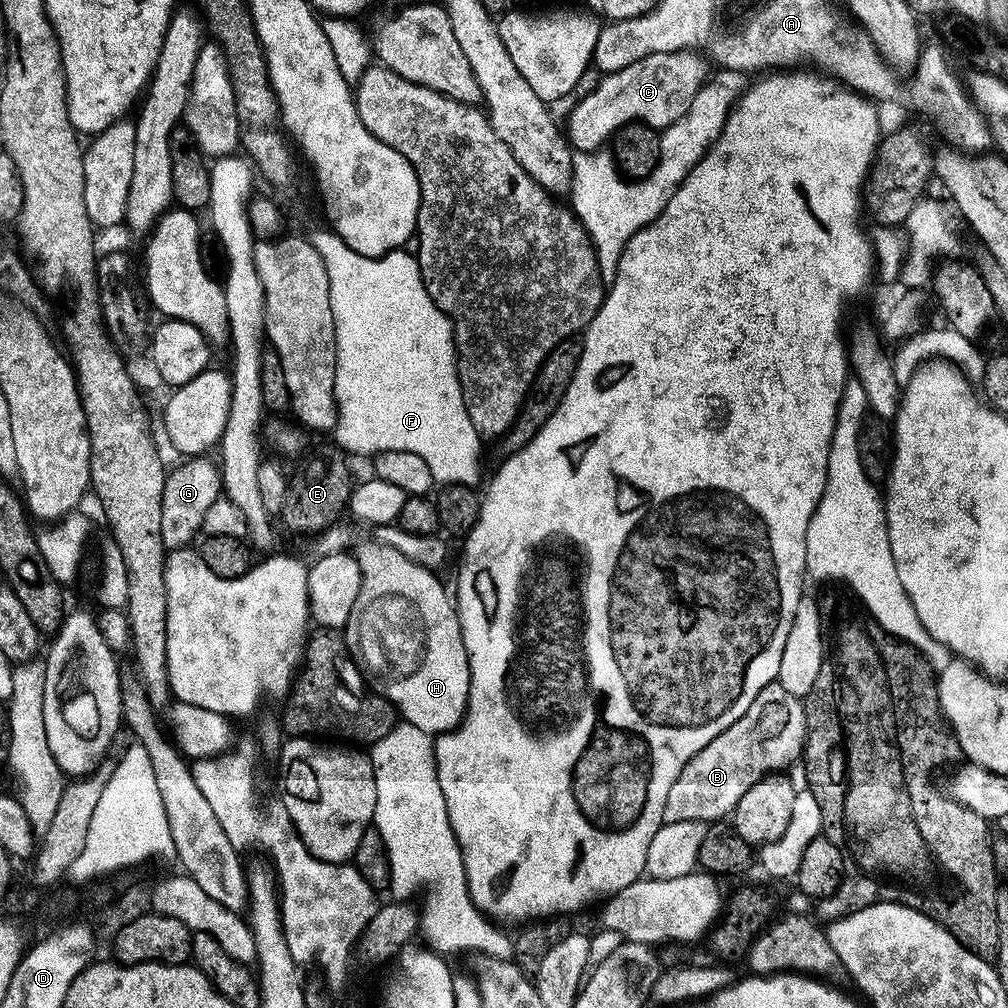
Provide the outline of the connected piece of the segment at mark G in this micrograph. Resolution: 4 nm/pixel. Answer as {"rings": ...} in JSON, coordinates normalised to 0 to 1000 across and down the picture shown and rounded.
{"rings":[[[207,451],[188,453],[177,464],[166,469],[161,492],[160,529],[166,547],[174,548],[185,543],[201,525],[204,508],[220,492],[220,474],[215,457]]]}

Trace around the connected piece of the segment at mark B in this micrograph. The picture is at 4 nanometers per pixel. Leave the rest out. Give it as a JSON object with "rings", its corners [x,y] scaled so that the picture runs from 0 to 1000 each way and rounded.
{"rings":[[[773,677],[761,679],[744,696],[744,704],[728,716],[712,732],[708,732],[673,768],[669,780],[665,782],[665,789],[661,792],[661,804],[659,805],[659,816],[665,815],[696,815],[705,818],[706,813],[714,813],[725,811],[726,805],[736,796],[736,790],[754,773],[763,767],[773,767],[775,764],[782,764],[786,757],[797,751],[798,743],[802,736],[802,721],[800,720],[800,708],[798,707],[798,696],[795,691],[784,688]]]}

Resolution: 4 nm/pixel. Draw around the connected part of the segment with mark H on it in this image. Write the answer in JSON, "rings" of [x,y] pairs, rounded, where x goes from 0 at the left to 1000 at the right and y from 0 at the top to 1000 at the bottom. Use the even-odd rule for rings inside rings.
{"rings":[[[367,538],[355,544],[351,553],[357,563],[357,584],[365,587],[365,591],[377,591],[377,587],[397,587],[397,591],[409,591],[409,595],[417,599],[421,615],[425,615],[425,659],[421,659],[421,663],[417,663],[417,667],[413,667],[405,679],[389,683],[386,699],[392,705],[394,702],[404,717],[415,720],[415,724],[420,726],[441,728],[452,725],[464,704],[464,692],[468,689],[468,666],[458,629],[448,631],[448,619],[438,619],[438,623],[433,621],[433,582],[438,578],[438,572],[378,539]],[[433,625],[438,625],[437,633],[433,633]]]}

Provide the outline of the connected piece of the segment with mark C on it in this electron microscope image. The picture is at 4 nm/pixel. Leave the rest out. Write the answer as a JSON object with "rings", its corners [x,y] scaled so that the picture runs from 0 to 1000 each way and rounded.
{"rings":[[[687,50],[645,54],[625,62],[625,65],[617,69],[596,74],[591,88],[581,92],[568,105],[563,115],[563,127],[562,123],[563,138],[575,151],[591,151],[622,123],[642,123],[652,129],[664,127],[682,113],[685,101],[688,101],[688,93],[692,93],[698,84],[697,59],[697,55]]]}

